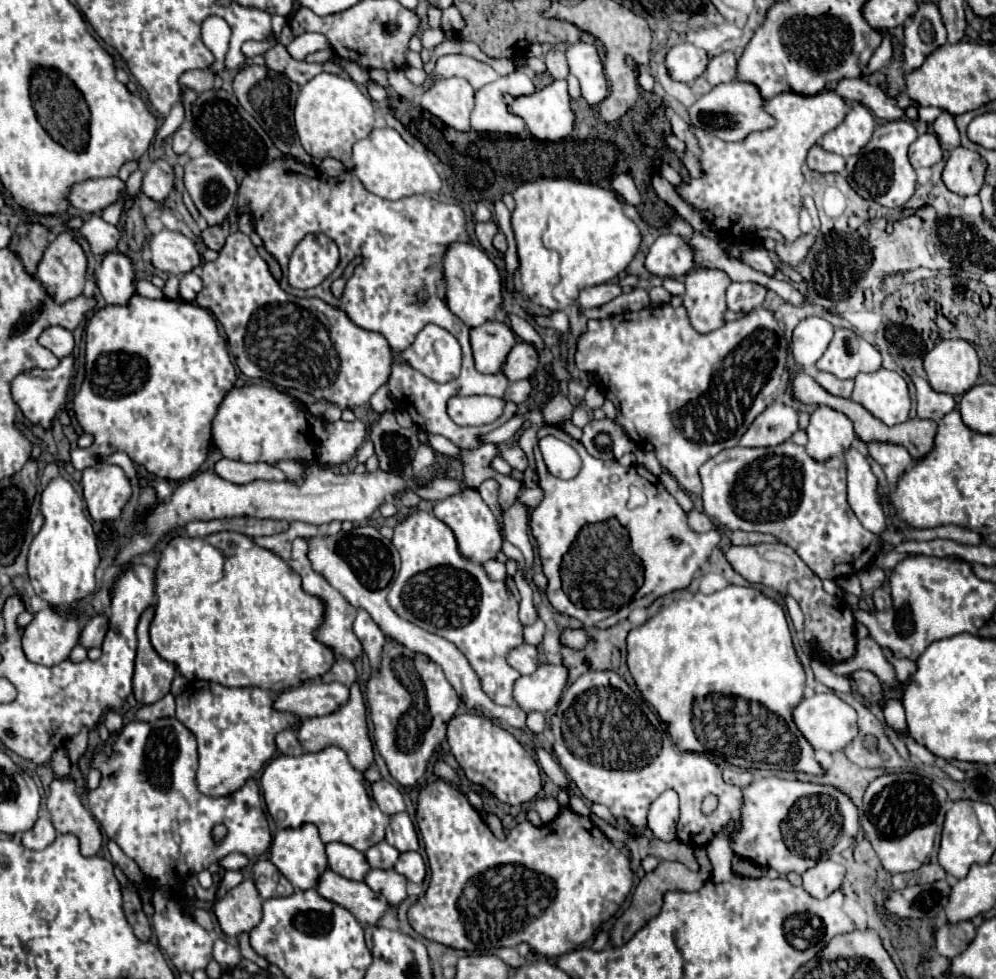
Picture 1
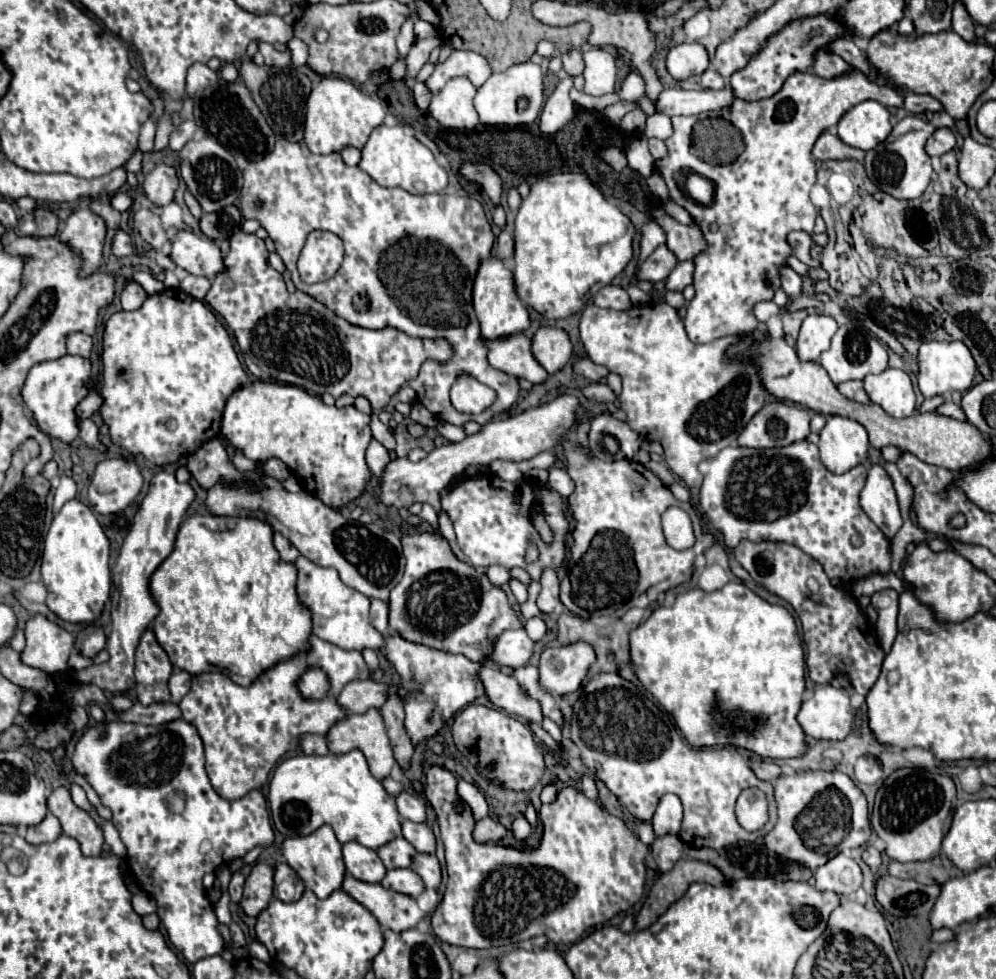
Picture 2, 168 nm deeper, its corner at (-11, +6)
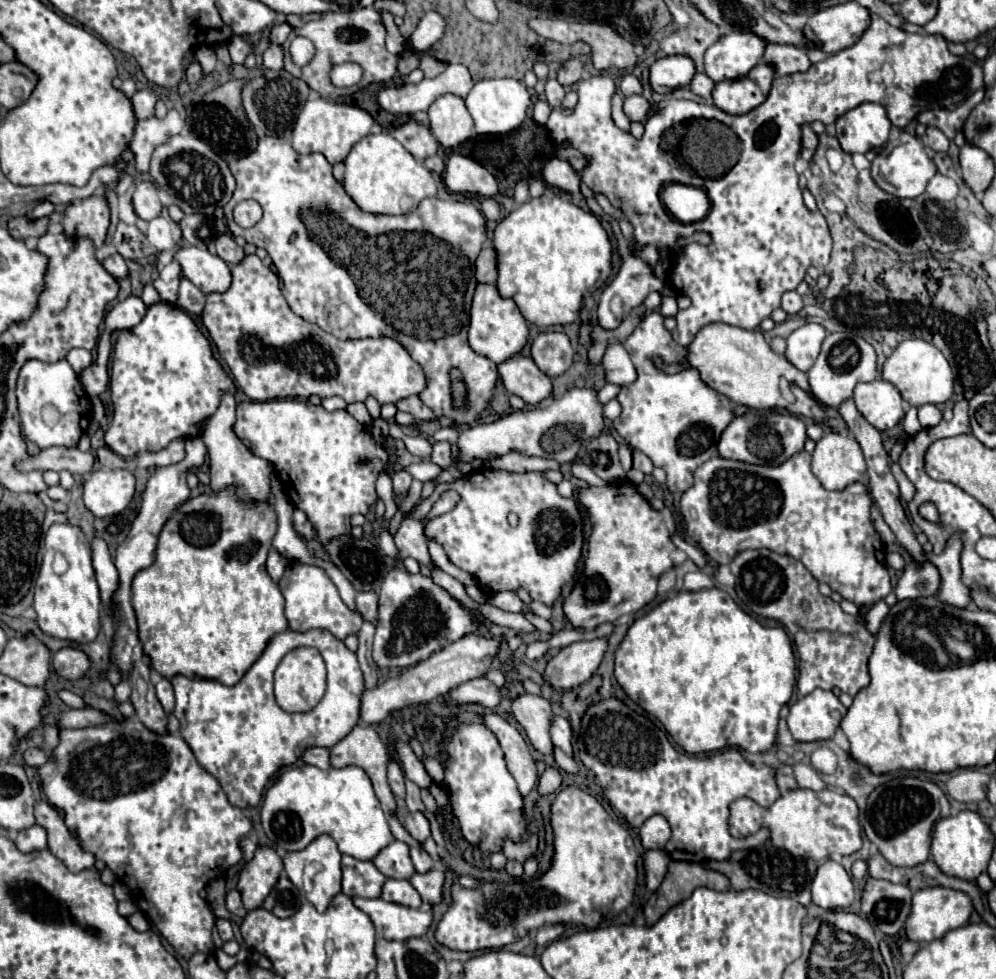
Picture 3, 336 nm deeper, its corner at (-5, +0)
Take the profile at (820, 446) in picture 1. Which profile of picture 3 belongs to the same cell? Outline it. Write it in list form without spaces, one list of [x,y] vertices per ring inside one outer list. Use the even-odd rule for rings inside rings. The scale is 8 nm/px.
[[[828,432],[816,442],[812,472],[826,490],[844,490],[862,478],[866,472],[866,462],[856,440]]]

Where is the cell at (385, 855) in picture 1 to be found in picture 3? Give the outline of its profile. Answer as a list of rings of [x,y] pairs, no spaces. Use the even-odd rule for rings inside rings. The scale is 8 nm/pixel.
[[[394,840],[392,844],[388,844],[376,858],[374,858],[374,866],[386,876],[386,878],[398,878],[398,880],[410,880],[412,874],[416,872],[412,868],[412,860],[410,860],[410,848],[408,844]]]

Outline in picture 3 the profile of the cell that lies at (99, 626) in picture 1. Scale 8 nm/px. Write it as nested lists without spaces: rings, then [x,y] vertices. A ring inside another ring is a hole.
[[[62,648],[52,656],[52,668],[60,678],[68,682],[76,682],[80,676],[88,674],[88,656],[84,656],[82,650],[78,648]]]

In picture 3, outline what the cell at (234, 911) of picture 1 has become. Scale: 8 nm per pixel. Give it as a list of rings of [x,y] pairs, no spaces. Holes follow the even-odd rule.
[[[258,846],[254,858],[244,864],[238,878],[238,892],[246,910],[260,908],[264,898],[276,886],[280,872],[284,870],[282,858],[270,846]]]

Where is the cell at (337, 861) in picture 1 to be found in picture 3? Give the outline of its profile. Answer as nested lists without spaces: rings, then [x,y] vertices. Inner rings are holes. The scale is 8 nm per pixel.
[[[342,856],[342,892],[350,898],[378,898],[386,876],[372,864],[356,860],[352,856]]]

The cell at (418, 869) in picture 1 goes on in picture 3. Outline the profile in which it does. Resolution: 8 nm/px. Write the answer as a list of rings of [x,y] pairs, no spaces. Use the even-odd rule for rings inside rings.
[[[432,868],[432,872],[426,872],[426,874],[414,874],[410,878],[410,882],[422,896],[422,902],[438,904],[442,900],[442,888],[444,888],[444,870],[442,868]]]

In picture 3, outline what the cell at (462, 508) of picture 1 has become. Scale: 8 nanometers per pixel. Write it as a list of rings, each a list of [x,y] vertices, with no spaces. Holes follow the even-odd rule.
[[[492,468],[472,472],[456,482],[438,484],[410,516],[424,524],[424,536],[438,542],[454,566],[478,580],[478,586],[486,596],[524,588],[532,600],[552,606],[560,598],[564,584],[576,574],[582,556],[582,510],[574,498],[562,498],[556,484],[544,478],[544,472],[516,474]],[[448,488],[454,488],[460,494],[456,508],[438,518],[426,518],[432,504]],[[510,512],[518,516],[518,526],[508,524]],[[544,526],[558,526],[558,542],[544,532]]]

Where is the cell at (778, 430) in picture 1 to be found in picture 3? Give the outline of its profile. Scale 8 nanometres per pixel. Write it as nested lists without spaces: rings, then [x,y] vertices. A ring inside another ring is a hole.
[[[748,410],[742,416],[736,416],[718,440],[718,454],[728,460],[740,460],[746,464],[782,464],[796,452],[804,450],[808,436],[806,426],[798,416],[778,414],[778,412],[758,412]]]

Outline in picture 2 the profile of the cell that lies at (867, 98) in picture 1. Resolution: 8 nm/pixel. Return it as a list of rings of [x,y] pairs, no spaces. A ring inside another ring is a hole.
[[[818,52],[816,54],[814,72],[818,76],[822,76],[822,78],[838,78],[838,76],[844,76],[844,74],[848,74],[852,70],[854,68],[836,54],[830,54],[830,52]]]

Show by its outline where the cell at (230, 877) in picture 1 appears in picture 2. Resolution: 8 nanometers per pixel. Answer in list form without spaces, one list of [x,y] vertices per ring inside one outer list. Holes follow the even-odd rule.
[[[236,872],[236,874],[232,874],[232,880],[230,880],[230,884],[228,884],[228,894],[230,894],[230,898],[232,898],[232,902],[240,902],[240,898],[242,898],[242,888],[244,888],[244,874],[242,872]]]

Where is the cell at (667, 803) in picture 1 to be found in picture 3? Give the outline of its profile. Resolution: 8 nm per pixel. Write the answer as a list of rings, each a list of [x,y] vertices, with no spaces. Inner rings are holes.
[[[664,816],[648,818],[640,828],[640,840],[644,850],[664,850],[666,842],[670,840],[670,824]]]

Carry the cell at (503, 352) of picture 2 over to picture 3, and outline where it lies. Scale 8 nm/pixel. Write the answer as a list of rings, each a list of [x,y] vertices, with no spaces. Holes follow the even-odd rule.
[[[514,356],[498,366],[500,378],[504,382],[504,388],[510,394],[520,396],[526,404],[536,406],[544,398],[552,394],[552,382],[550,378],[536,368],[532,358]]]

